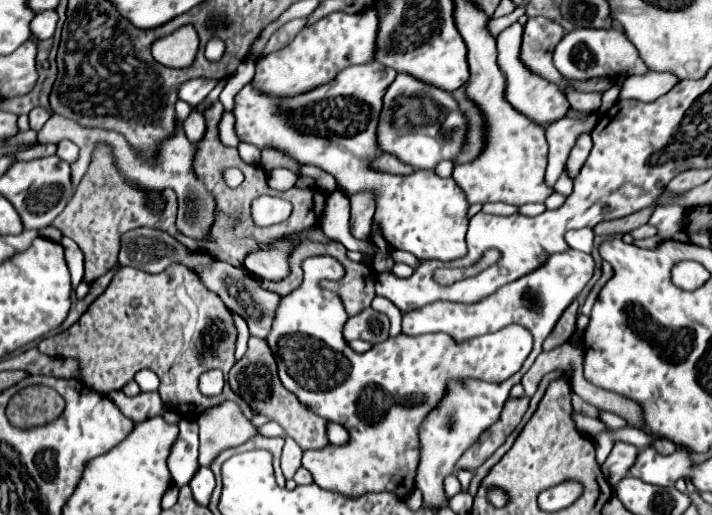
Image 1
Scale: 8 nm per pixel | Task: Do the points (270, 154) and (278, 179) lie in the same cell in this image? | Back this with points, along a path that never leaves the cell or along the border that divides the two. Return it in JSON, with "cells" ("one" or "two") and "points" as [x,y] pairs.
{"cells":"two","points":[[266,174],[270,173],[272,170],[275,169],[285,168],[286,170],[293,172],[297,177]]}

